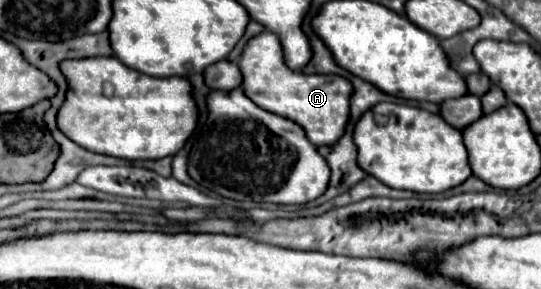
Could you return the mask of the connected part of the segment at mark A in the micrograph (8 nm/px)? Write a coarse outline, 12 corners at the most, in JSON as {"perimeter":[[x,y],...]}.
{"perimeter":[[264,30],[240,60],[246,96],[300,124],[314,146],[348,124],[352,84],[284,62]]}

